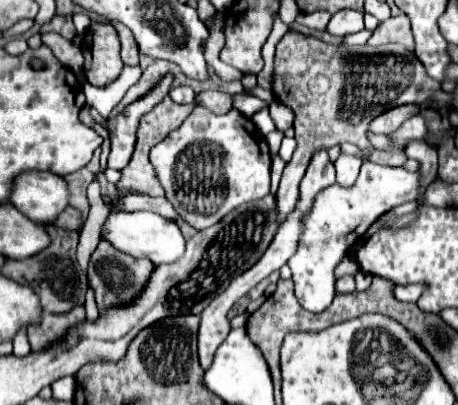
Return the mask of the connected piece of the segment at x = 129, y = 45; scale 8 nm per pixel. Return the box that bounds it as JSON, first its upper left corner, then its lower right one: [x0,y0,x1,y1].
[112,21,138,65]

